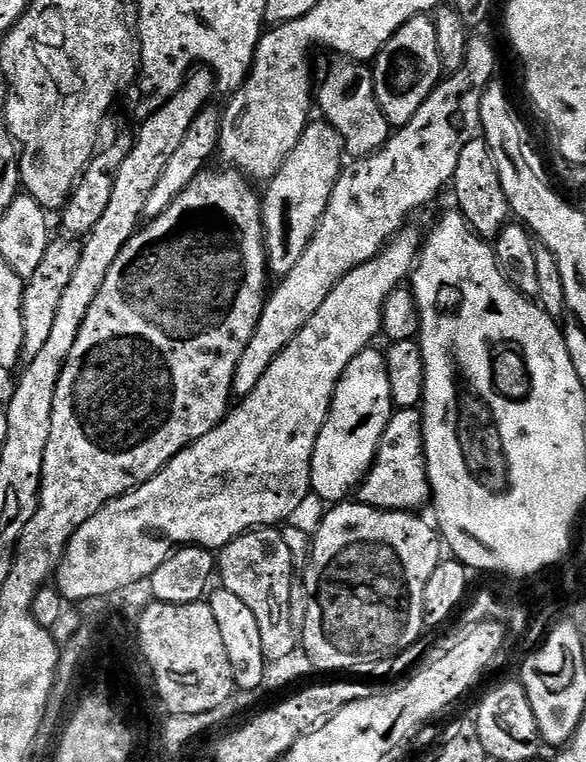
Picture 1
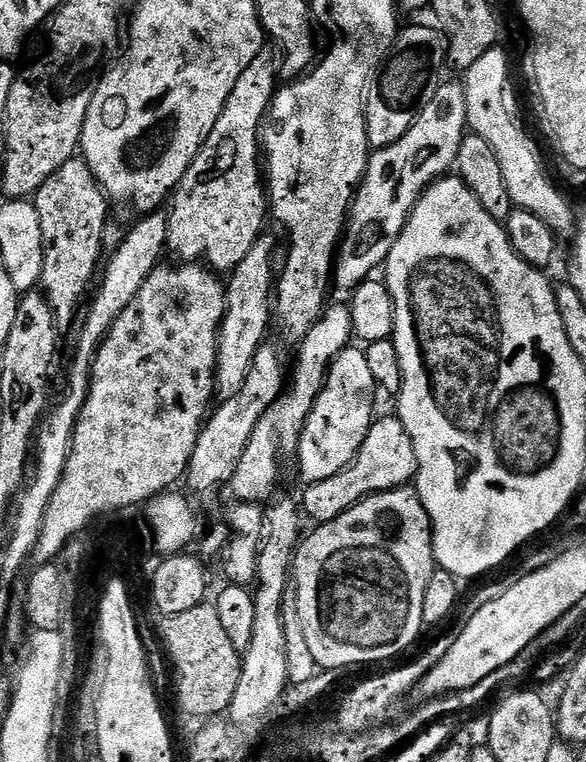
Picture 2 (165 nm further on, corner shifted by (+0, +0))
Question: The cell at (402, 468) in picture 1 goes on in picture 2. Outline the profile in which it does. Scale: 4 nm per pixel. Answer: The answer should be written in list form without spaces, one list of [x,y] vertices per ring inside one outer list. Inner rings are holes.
[[[389,414],[389,416],[384,416],[381,418],[373,419],[373,422],[370,427],[368,427],[368,433],[366,434],[366,438],[362,442],[362,446],[358,450],[358,454],[353,458],[352,463],[348,465],[347,468],[342,469],[338,474],[334,474],[334,478],[326,478],[322,482],[314,482],[313,484],[307,485],[303,490],[304,492],[304,508],[302,504],[302,512],[305,517],[308,516],[313,521],[311,522],[313,525],[319,526],[321,524],[325,524],[326,522],[334,522],[334,518],[338,518],[347,508],[353,508],[359,500],[365,500],[368,496],[373,496],[374,494],[378,494],[379,492],[389,492],[390,490],[394,490],[395,488],[402,488],[413,483],[414,477],[416,474],[416,455],[414,454],[414,442],[410,442],[410,434],[406,434],[406,428],[402,426],[402,422],[400,421],[399,416],[395,414]]]

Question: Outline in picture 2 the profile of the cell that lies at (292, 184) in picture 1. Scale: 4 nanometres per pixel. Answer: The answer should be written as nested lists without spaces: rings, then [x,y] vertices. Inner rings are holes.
[[[267,238],[256,241],[256,245],[246,254],[246,258],[237,268],[232,269],[226,280],[226,295],[224,298],[224,317],[220,320],[220,327],[216,334],[216,371],[215,391],[221,397],[233,396],[242,388],[248,370],[252,365],[254,354],[265,343],[264,331],[270,328],[270,297],[274,292],[274,268],[272,272],[272,244]]]

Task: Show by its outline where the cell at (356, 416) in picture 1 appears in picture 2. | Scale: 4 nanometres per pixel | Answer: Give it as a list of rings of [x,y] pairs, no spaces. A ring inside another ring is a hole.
[[[349,346],[340,351],[328,368],[324,388],[318,394],[304,428],[300,431],[300,444],[296,447],[295,459],[300,459],[300,476],[305,485],[334,478],[342,469],[352,463],[371,426],[372,392],[374,385],[370,365],[366,362],[364,348]]]

